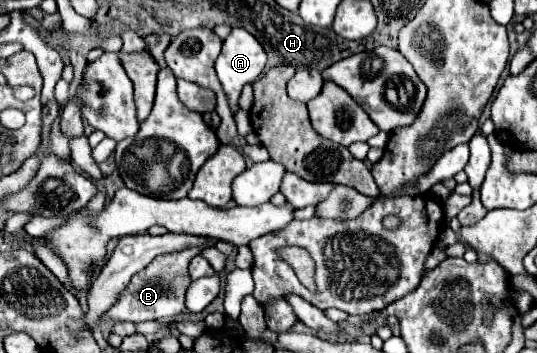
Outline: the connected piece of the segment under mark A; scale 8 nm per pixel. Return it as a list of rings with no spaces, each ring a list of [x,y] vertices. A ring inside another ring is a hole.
[[[232,28],[216,60],[216,74],[228,94],[232,112],[238,110],[238,96],[244,84],[252,84],[262,74],[264,66],[266,56],[260,42],[244,28]]]

